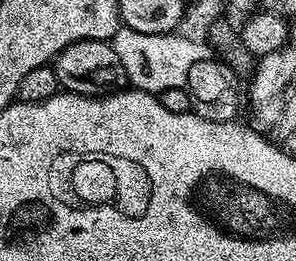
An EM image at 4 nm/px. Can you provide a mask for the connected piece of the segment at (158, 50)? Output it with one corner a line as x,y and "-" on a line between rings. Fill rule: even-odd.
126,27
115,32
110,40
111,46
117,51
117,59
121,59
121,67
125,67
125,75
134,88
156,95
167,88
184,88
193,63
201,63
206,57
212,56
210,45
202,40
194,41
191,37
178,37
179,35
175,31
145,35

